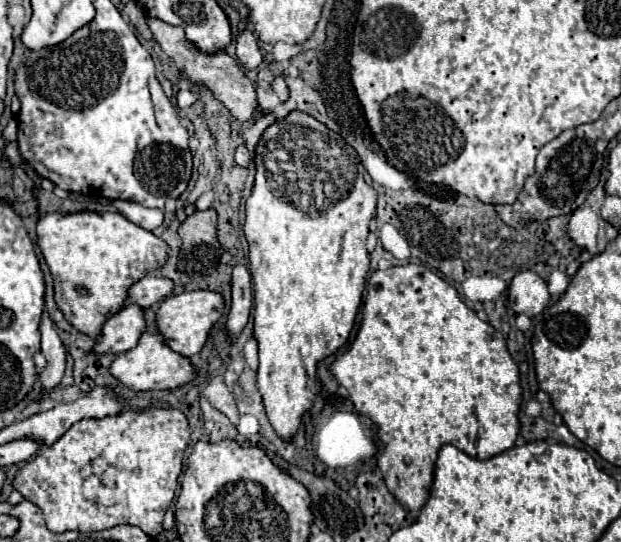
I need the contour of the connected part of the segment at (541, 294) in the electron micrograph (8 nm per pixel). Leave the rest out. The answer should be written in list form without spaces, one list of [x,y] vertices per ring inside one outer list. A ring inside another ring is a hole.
[[[531,269],[519,271],[509,285],[509,307],[527,317],[539,315],[551,299],[547,283]]]

